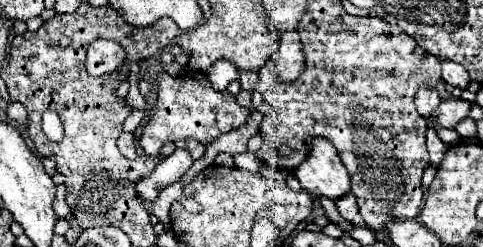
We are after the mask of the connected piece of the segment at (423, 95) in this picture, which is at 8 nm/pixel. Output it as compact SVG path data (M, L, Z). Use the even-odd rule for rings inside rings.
M422 86L422 88L416 92L416 108L418 108L418 112L422 114L422 118L426 120L426 124L432 126L432 128L438 128L436 122L432 120L432 112L436 112L438 102L440 102L440 100L438 100L438 92L432 90L432 88Z

